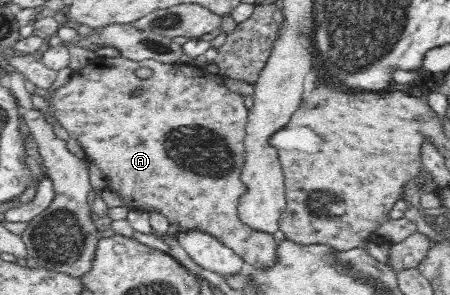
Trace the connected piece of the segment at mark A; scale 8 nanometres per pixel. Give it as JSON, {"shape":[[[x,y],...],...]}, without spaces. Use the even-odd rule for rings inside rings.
{"shape":[[[122,56],[118,58],[98,57],[75,71],[71,77],[72,80],[68,84],[64,84],[62,88],[56,89],[49,96],[49,102],[51,102],[51,108],[53,108],[52,116],[77,141],[89,160],[94,162],[105,174],[108,188],[121,195],[126,208],[157,210],[166,216],[169,223],[178,222],[184,229],[193,228],[194,230],[207,232],[215,236],[218,240],[221,240],[228,248],[234,250],[244,261],[250,263],[255,270],[260,268],[267,269],[277,263],[279,259],[277,258],[279,242],[274,240],[273,234],[250,229],[250,227],[247,227],[240,221],[237,213],[238,198],[246,192],[246,185],[240,182],[240,170],[242,170],[244,163],[245,128],[248,120],[248,108],[244,105],[242,95],[238,95],[225,88],[218,77],[211,76],[202,66],[198,67],[194,64],[188,64],[185,67],[181,67],[175,64],[161,63],[152,59],[136,62]],[[138,68],[149,68],[152,73],[148,78],[139,78],[136,75]],[[136,88],[142,88],[144,93],[138,97],[130,96],[130,92],[136,90]]]}

